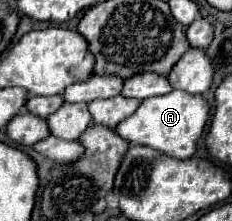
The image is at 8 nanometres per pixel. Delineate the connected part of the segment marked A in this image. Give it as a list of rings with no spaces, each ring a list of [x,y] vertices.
[[[172,90],[170,94],[142,100],[138,110],[116,126],[116,132],[130,144],[156,148],[158,152],[170,158],[186,160],[196,152],[196,142],[204,132],[204,126],[208,122],[208,112],[210,106],[202,96],[192,96],[188,92]]]

